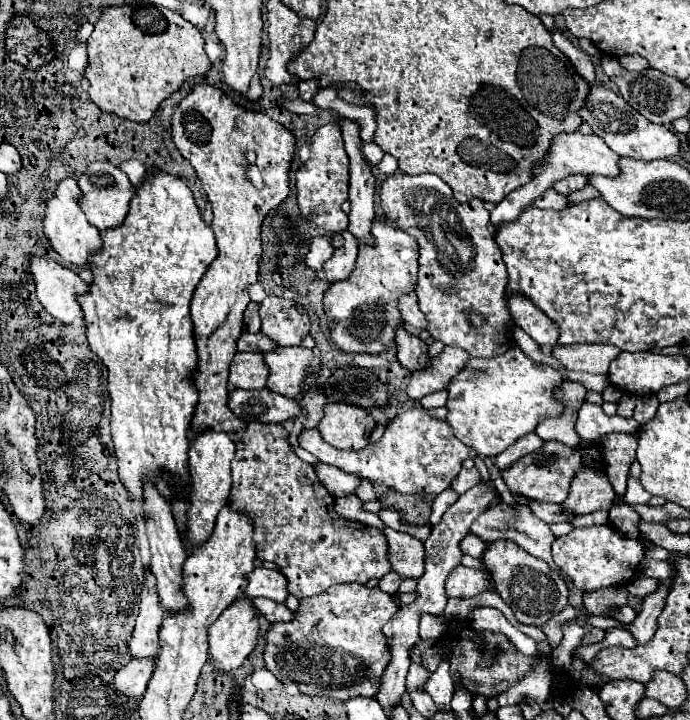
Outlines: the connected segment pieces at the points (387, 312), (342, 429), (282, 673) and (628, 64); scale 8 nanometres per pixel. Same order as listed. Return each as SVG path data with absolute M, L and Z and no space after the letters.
M375 217L373 227L371 227L371 235L375 239L373 245L359 243L359 255L357 255L355 269L349 275L349 279L333 283L325 291L325 297L323 297L323 307L325 307L331 339L341 351L347 351L347 353L379 355L379 353L387 353L387 351L395 349L397 329L405 323L401 313L399 313L399 297L413 293L417 287L419 243L411 235L407 235L401 227L395 227L395 223L389 223L387 219L381 219L381 217Z
M345 403L327 405L325 415L319 423L321 437L335 449L345 451L367 447L373 429L375 421L367 411Z
M343 583L329 587L323 595L301 599L295 619L289 623L273 623L267 633L265 665L281 683L295 683L303 695L323 697L335 701L347 701L355 697L377 697L381 677L391 661L391 645L383 633L383 625L395 617L399 605L393 595L371 589L359 583Z
M623 55L617 61L621 63L621 67L625 67L629 71L639 71L639 69L643 71L643 69L649 67L649 63L643 57L639 57L639 55Z

